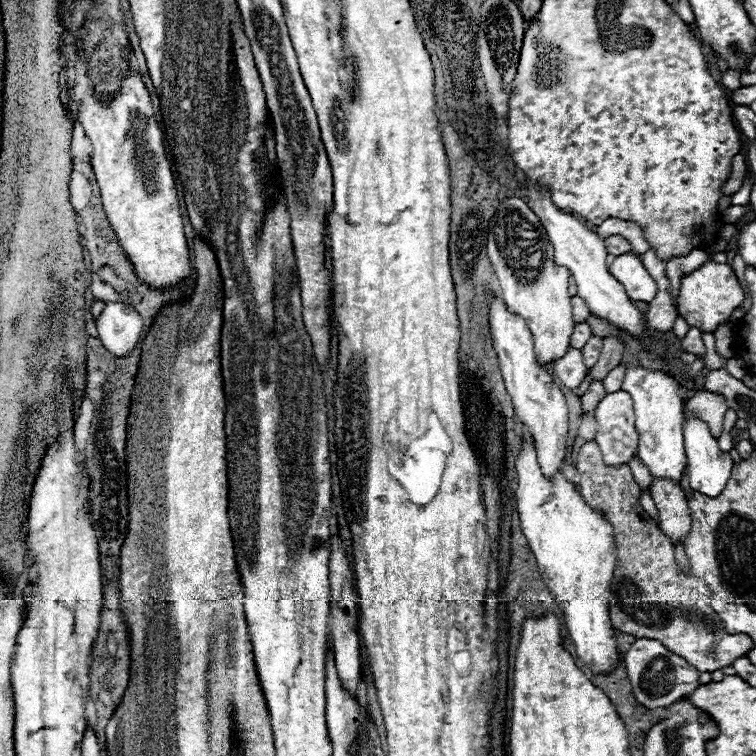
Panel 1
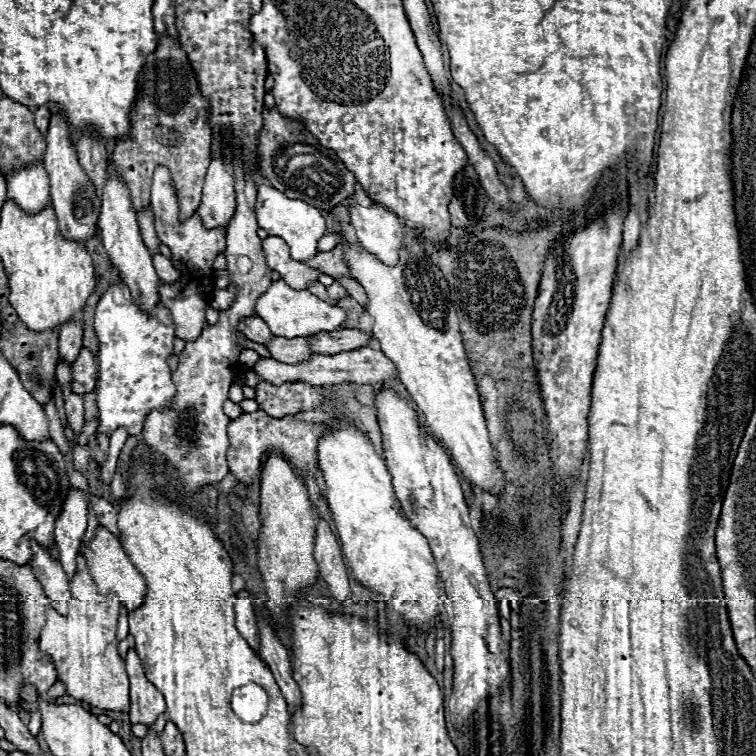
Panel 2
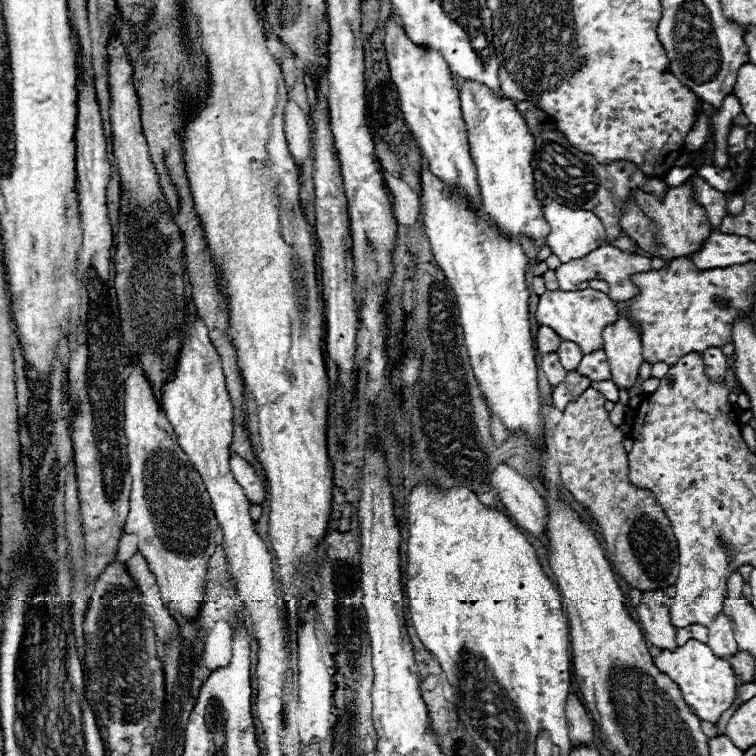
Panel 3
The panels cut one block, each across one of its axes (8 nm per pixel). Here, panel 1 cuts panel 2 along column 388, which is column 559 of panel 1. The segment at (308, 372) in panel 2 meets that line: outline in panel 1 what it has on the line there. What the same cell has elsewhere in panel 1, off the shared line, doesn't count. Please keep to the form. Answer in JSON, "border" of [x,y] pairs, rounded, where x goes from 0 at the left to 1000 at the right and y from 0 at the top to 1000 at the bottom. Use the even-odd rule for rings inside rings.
{"border":[[[754,460],[746,474],[735,476],[735,479],[730,481],[730,489],[733,489],[733,495],[738,497],[741,508],[743,508],[746,513],[754,513],[754,516],[765,513],[765,511],[770,508],[772,497],[778,495],[778,484],[772,481],[770,466],[762,463],[762,460]]]}

